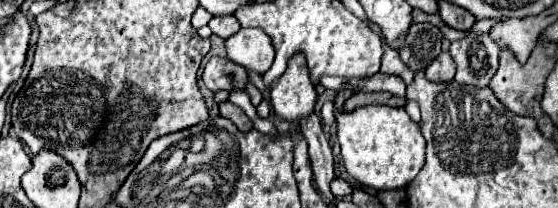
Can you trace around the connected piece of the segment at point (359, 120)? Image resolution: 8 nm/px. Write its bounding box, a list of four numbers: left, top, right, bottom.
[338,105,424,191]

